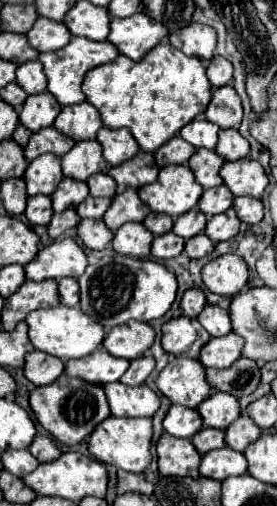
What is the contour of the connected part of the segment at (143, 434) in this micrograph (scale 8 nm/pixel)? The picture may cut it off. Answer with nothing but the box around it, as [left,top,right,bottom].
[88,416,152,472]

